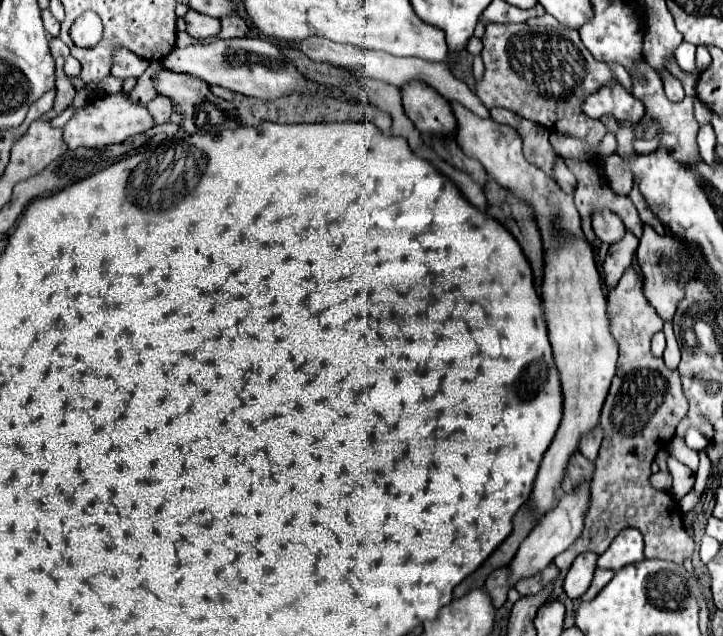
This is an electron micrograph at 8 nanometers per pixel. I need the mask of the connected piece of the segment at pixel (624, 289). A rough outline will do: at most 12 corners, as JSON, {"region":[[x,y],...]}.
{"region":[[626,269],[608,293],[618,365],[582,535],[554,563],[638,527],[646,559],[692,555],[650,463],[688,411],[650,351],[664,321]]}

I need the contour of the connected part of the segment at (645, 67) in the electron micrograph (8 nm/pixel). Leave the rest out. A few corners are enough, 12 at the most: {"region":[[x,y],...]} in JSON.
{"region":[[638,61],[634,97],[662,127],[658,147],[682,167],[700,161],[694,97],[672,103],[658,73]]}

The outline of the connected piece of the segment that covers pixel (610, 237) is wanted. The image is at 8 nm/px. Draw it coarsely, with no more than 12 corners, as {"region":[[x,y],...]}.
{"region":[[608,211],[592,217],[594,233],[600,241],[612,245],[626,233],[620,217]]}

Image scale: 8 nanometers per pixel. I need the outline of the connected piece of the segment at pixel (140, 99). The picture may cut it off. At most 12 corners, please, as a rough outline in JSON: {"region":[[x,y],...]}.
{"region":[[162,63],[150,66],[138,77],[130,93],[136,103],[146,105],[158,95],[154,78]]}

